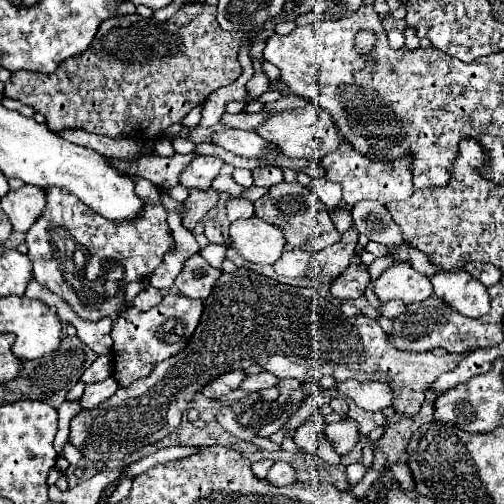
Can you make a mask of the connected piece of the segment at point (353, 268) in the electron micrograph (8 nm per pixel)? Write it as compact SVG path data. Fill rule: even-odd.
M351 263L333 283L331 283L331 293L339 301L353 301L359 299L365 287L371 283L369 275L369 265L365 263Z

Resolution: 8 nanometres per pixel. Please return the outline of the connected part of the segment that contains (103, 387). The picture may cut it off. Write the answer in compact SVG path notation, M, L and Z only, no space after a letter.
M107 377L99 383L89 383L89 385L85 385L85 393L81 397L81 407L83 409L93 409L99 403L103 403L105 399L109 399L111 395L115 395L117 389L119 389L119 385L113 377Z

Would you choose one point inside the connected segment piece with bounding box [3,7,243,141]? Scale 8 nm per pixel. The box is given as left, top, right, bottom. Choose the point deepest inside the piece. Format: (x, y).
(139, 76)

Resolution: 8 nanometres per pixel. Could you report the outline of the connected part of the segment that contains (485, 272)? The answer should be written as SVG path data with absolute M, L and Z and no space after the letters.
M465 265L465 271L469 271L479 281L483 281L483 285L487 285L487 287L497 285L503 277L503 273L493 265Z

